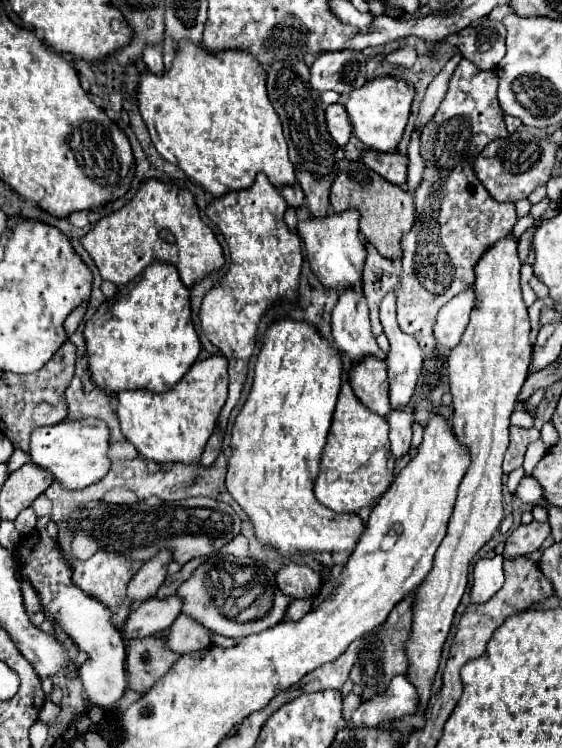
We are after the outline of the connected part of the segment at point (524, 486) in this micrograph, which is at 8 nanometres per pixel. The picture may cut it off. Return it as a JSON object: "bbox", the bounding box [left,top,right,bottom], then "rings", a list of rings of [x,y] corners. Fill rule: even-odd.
{"bbox":[516,474,544,504],"rings":[[[524,474],[524,478],[520,480],[518,490],[516,490],[516,496],[518,496],[522,502],[526,502],[526,504],[536,502],[536,500],[544,502],[544,498],[542,498],[542,488],[540,488],[540,484],[536,482],[536,478],[530,476],[530,474]]]}

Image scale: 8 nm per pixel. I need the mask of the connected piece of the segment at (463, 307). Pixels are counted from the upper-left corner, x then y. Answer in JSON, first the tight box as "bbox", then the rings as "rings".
{"bbox":[434,288,476,350],"rings":[[[468,288],[442,306],[442,310],[438,312],[436,326],[434,326],[436,342],[442,348],[450,350],[460,342],[460,336],[464,334],[468,326],[468,318],[474,304],[476,304],[476,292]]]}

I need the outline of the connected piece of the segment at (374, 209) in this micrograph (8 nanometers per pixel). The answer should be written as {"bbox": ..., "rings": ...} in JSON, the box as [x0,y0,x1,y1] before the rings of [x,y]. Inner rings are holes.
{"bbox":[330,162,414,260],"rings":[[[350,162],[348,170],[340,170],[340,174],[336,176],[330,192],[332,192],[330,194],[330,206],[332,206],[332,210],[342,212],[348,206],[360,210],[360,232],[364,234],[364,238],[370,244],[376,246],[376,250],[382,256],[386,256],[390,260],[402,256],[400,238],[414,224],[412,194],[404,192],[396,184],[390,184],[380,174],[376,174],[374,170],[366,168],[362,162]]]}

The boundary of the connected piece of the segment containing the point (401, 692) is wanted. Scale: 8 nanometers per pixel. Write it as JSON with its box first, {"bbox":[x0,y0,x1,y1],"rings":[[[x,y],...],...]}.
{"bbox":[352,676,416,726],"rings":[[[396,676],[384,694],[362,702],[352,712],[352,722],[356,726],[376,726],[384,718],[402,718],[414,714],[416,706],[416,688],[408,682],[406,676]]]}

